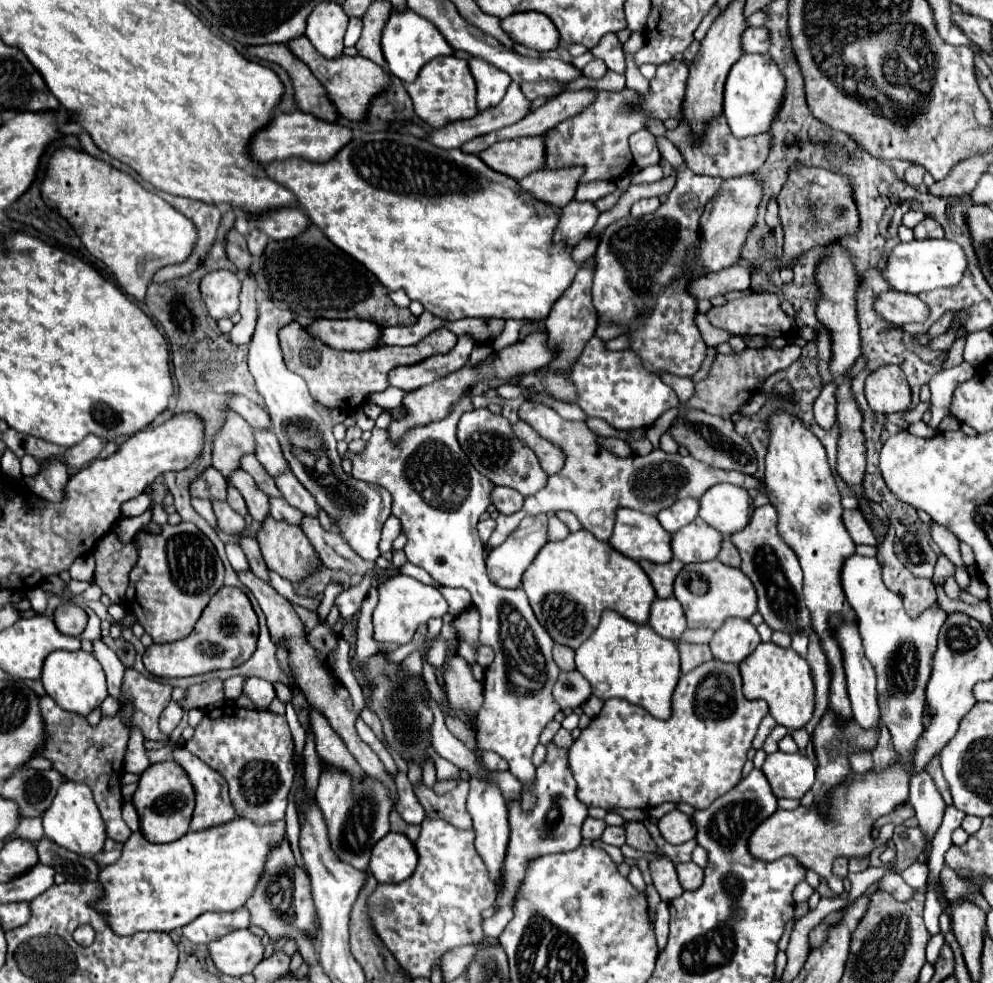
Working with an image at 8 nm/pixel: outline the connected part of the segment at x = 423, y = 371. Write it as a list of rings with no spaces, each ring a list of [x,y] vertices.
[[[468,337],[458,339],[456,347],[448,355],[434,355],[434,357],[426,359],[424,363],[416,363],[412,367],[396,367],[390,373],[390,383],[400,389],[408,387],[408,389],[404,389],[408,393],[416,391],[424,385],[430,385],[438,379],[444,379],[444,377],[460,371],[468,363],[472,349],[474,349],[472,339],[468,339]]]

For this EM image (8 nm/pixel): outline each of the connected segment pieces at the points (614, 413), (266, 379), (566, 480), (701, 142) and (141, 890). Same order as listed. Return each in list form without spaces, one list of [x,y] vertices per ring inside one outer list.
[[[590,339],[578,357],[572,371],[564,377],[552,371],[536,371],[522,379],[524,387],[546,391],[558,401],[578,403],[588,417],[600,417],[616,429],[634,429],[654,425],[668,409],[680,405],[672,387],[662,383],[660,377],[644,371],[640,359],[632,351],[606,351],[604,341]]]
[[[272,301],[258,303],[258,325],[250,343],[248,367],[256,379],[256,387],[266,401],[266,409],[272,417],[272,433],[278,437],[284,457],[296,475],[296,479],[314,495],[318,507],[328,513],[328,517],[338,525],[340,535],[348,541],[352,551],[366,561],[376,561],[378,541],[384,521],[390,515],[392,497],[382,487],[364,483],[344,473],[342,459],[336,451],[336,439],[332,427],[344,421],[344,411],[326,409],[316,403],[302,377],[290,373],[282,361],[282,351],[278,345],[278,329],[292,321],[290,311],[280,311]]]
[[[526,401],[520,407],[518,415],[522,421],[534,427],[540,437],[556,443],[558,447],[564,447],[566,465],[562,467],[562,471],[558,471],[548,479],[548,487],[544,491],[526,497],[526,503],[520,511],[516,511],[514,515],[498,515],[496,529],[492,537],[484,543],[484,549],[496,549],[500,543],[504,543],[504,539],[514,531],[514,527],[524,517],[534,517],[540,513],[556,513],[560,509],[570,511],[578,517],[582,527],[590,531],[596,539],[608,541],[614,529],[616,509],[620,507],[636,509],[646,515],[656,515],[664,507],[670,507],[676,499],[684,499],[684,497],[700,499],[712,485],[718,483],[732,483],[744,489],[750,487],[764,489],[764,485],[758,483],[752,475],[740,471],[720,471],[692,459],[690,455],[688,457],[682,457],[678,453],[670,455],[664,453],[662,449],[654,449],[646,457],[632,455],[626,459],[618,459],[614,455],[606,455],[608,451],[598,447],[596,435],[586,427],[586,423],[566,421],[550,407],[544,407],[534,401]]]
[[[722,113],[706,123],[706,129],[704,129],[702,135],[696,135],[692,131],[690,123],[686,123],[686,121],[680,121],[680,125],[674,131],[668,131],[664,127],[664,123],[660,119],[654,119],[654,117],[646,119],[646,129],[652,135],[662,135],[662,137],[670,139],[672,143],[676,143],[676,147],[682,153],[688,169],[692,169],[696,175],[716,175],[716,177],[722,177],[722,179],[758,171],[764,165],[764,161],[768,159],[770,147],[772,147],[772,135],[768,135],[768,133],[754,135],[754,137],[744,137],[744,139],[734,137]]]
[[[236,817],[230,823],[216,825],[204,831],[188,831],[184,837],[166,843],[154,845],[146,841],[140,831],[132,833],[124,843],[122,857],[106,865],[100,871],[100,883],[104,887],[104,899],[94,907],[98,911],[108,913],[108,925],[118,935],[132,935],[138,931],[172,931],[176,927],[188,925],[196,917],[206,911],[236,911],[242,909],[244,903],[256,891],[256,883],[264,875],[264,865],[270,853],[280,847],[286,839],[286,821],[280,819],[276,823],[256,825],[252,819]]]

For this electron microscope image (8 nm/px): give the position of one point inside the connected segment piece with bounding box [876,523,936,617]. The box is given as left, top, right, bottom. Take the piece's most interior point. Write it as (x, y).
(917, 594)

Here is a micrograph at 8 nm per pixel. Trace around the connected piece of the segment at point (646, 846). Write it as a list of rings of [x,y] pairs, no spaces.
[[[626,821],[624,827],[626,827],[626,845],[644,853],[656,853],[656,843],[652,843],[652,837],[648,835],[642,823]]]

